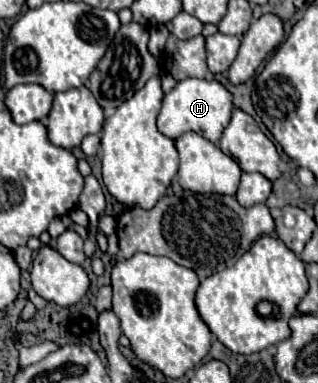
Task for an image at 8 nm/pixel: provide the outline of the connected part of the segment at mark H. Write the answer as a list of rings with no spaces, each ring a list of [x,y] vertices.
[[[184,79],[178,81],[176,87],[164,95],[162,109],[158,113],[158,131],[164,133],[168,139],[178,139],[182,133],[196,131],[204,135],[204,139],[216,143],[230,123],[232,111],[232,95],[218,83],[208,79]]]

